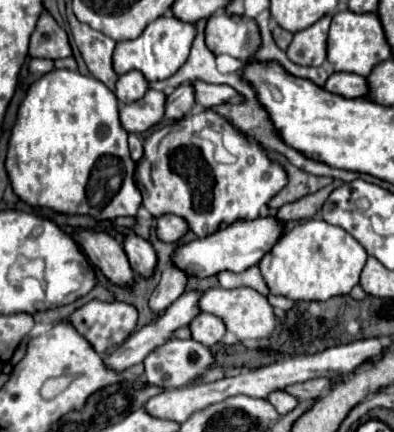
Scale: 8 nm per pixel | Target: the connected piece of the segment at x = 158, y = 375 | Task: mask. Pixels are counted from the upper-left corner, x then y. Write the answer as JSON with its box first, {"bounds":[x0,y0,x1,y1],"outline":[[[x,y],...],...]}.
{"bounds":[145,338,215,390],"outline":[[[173,338],[167,344],[155,348],[145,358],[145,376],[151,386],[161,386],[165,390],[169,388],[183,388],[189,384],[195,384],[201,380],[201,376],[215,364],[215,358],[207,346],[201,346],[195,340],[179,340]]]}

